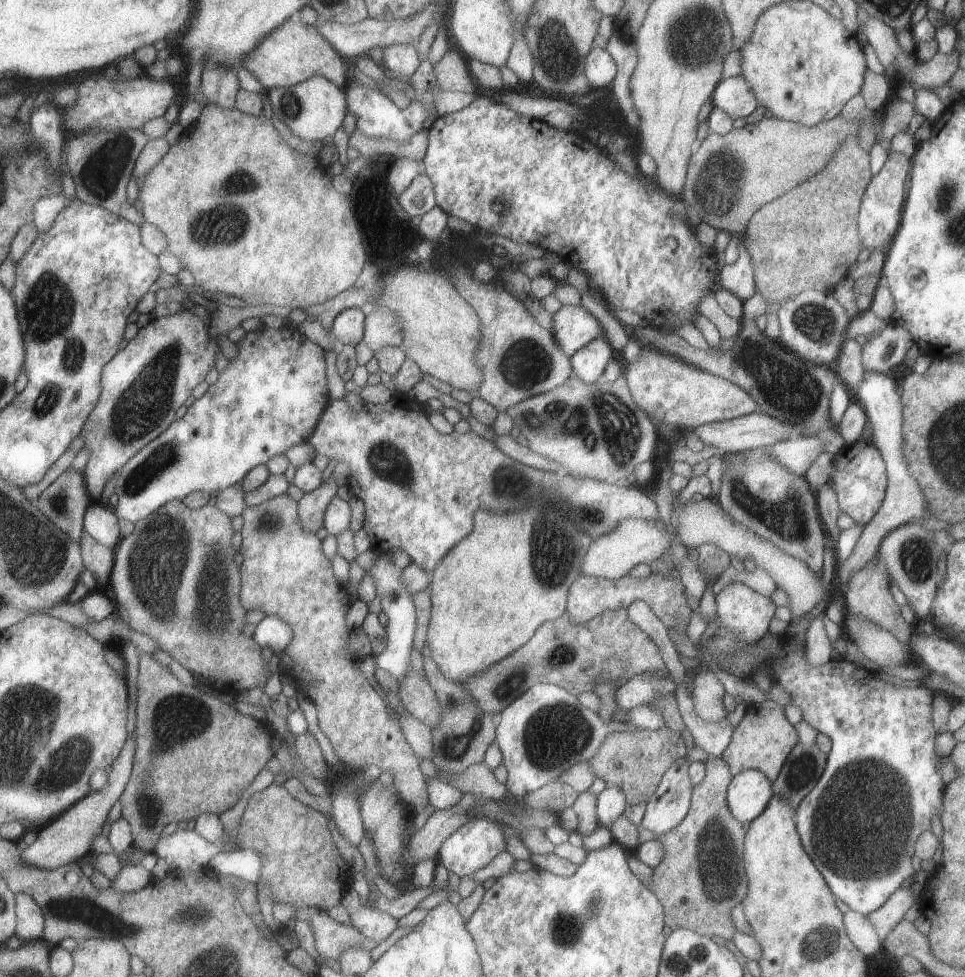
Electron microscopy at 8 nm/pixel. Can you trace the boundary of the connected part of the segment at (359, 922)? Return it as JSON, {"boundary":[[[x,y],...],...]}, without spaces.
{"boundary":[[[366,905],[352,912],[352,925],[364,937],[374,941],[386,941],[397,929],[398,920],[389,913],[373,909]]]}

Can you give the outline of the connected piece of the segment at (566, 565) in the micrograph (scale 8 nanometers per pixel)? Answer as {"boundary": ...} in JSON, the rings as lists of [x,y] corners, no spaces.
{"boundary":[[[542,504],[540,507],[529,507],[516,513],[505,514],[479,511],[475,513],[474,523],[472,533],[458,542],[458,545],[455,545],[446,554],[446,557],[442,558],[442,561],[436,566],[432,578],[428,579],[431,588],[431,620],[427,631],[429,656],[434,660],[442,676],[449,682],[456,683],[464,683],[467,679],[489,670],[495,663],[501,662],[506,656],[524,646],[544,622],[558,619],[565,614],[570,586],[580,577],[584,556],[593,542],[585,533],[576,530],[576,526],[572,522],[564,520],[564,516],[558,510],[554,510],[553,505],[545,508]]]}

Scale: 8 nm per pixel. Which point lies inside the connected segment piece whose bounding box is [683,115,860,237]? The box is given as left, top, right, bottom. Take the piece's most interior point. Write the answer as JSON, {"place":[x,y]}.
{"place":[730,177]}

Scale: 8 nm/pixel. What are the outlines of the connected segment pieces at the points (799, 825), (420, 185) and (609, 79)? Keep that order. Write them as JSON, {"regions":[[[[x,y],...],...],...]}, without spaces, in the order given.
{"regions":[[[[787,634],[778,636],[783,640],[783,648],[778,655],[767,657],[751,674],[750,677],[763,667],[768,671],[772,684],[781,685],[788,691],[792,698],[792,704],[800,707],[803,712],[803,720],[814,726],[818,733],[826,734],[832,739],[832,750],[828,754],[827,766],[818,780],[818,785],[802,800],[799,808],[795,810],[795,824],[801,844],[808,857],[813,861],[815,868],[822,874],[830,891],[837,899],[848,905],[851,910],[862,915],[870,915],[872,912],[879,910],[889,899],[890,896],[902,887],[902,883],[908,877],[913,877],[915,871],[912,868],[911,858],[915,856],[916,840],[927,829],[932,830],[931,818],[941,814],[941,805],[943,793],[946,785],[938,773],[938,754],[934,751],[934,731],[931,716],[932,703],[934,695],[923,685],[917,688],[897,688],[892,684],[881,680],[874,672],[848,662],[845,658],[842,661],[832,659],[828,663],[818,667],[810,667],[805,660],[805,644],[802,645],[794,641]]],[[[424,172],[397,198],[405,212],[408,212],[412,217],[424,216],[437,206],[433,183]]],[[[594,48],[585,59],[585,76],[594,90],[609,88],[617,76],[614,58],[605,49]]]]}

